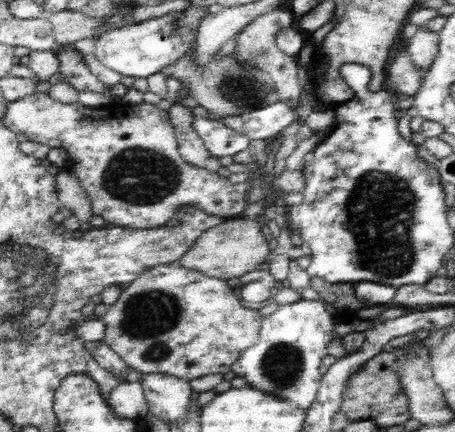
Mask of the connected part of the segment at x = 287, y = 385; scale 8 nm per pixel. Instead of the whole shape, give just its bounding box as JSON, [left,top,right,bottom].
[232,299,337,410]

